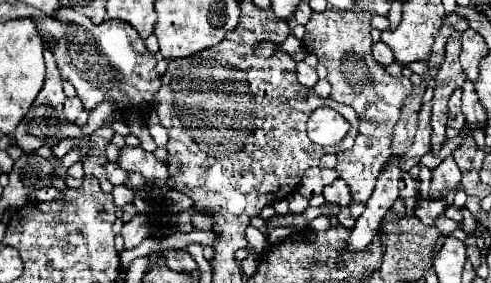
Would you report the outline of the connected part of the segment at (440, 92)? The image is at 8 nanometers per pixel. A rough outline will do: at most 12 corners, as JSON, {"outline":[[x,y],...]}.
{"outline":[[461,33],[447,41],[435,77],[431,151],[445,143],[447,101],[465,83]]}

